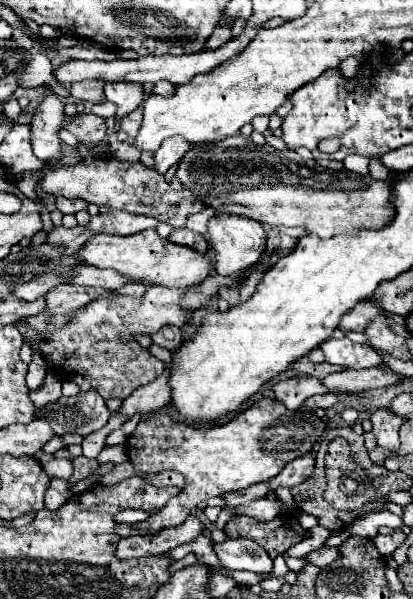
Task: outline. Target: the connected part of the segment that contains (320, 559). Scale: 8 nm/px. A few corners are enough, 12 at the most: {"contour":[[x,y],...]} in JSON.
{"contour":[[339,547],[317,549],[307,555],[309,563],[327,567],[339,555]]}

